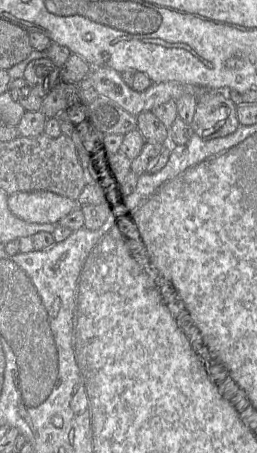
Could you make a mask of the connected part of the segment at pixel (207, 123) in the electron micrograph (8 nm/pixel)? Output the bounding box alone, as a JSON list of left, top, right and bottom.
[190,91,240,139]

